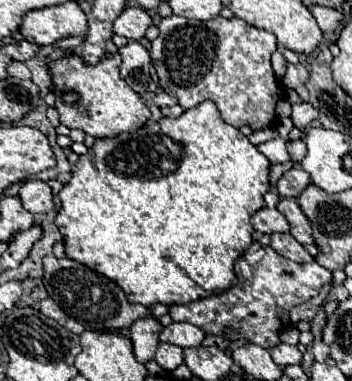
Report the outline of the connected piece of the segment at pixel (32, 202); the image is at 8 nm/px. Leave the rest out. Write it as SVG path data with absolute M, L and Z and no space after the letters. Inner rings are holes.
M38 179L26 181L20 187L18 197L20 197L24 209L30 213L48 213L54 207L52 189L46 181L38 181Z

